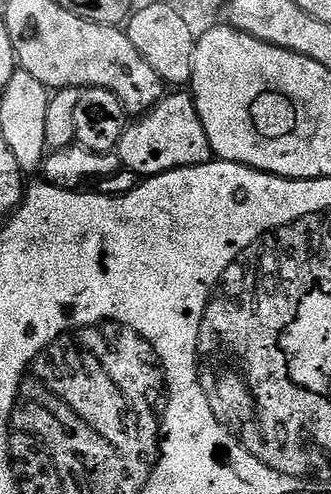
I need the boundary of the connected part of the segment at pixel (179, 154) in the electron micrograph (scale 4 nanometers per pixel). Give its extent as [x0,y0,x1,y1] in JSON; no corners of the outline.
[118,94,215,177]

